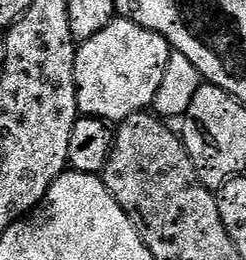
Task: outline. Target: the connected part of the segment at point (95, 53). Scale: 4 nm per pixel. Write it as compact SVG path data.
M125 19L110 21L100 35L92 35L92 39L81 42L76 49L74 70L79 114L117 123L153 106L171 52L169 43L156 31Z

